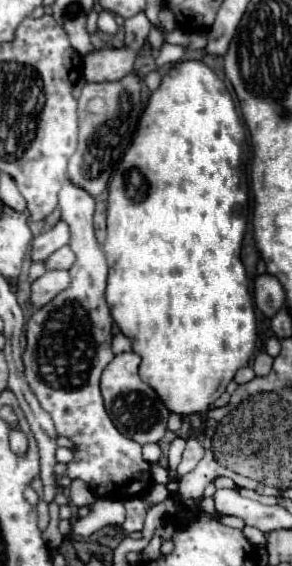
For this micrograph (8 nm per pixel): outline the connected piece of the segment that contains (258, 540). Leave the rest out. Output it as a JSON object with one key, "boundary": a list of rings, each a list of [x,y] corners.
{"boundary":[[[246,525],[246,527],[242,529],[242,533],[244,533],[244,537],[246,537],[252,545],[256,545],[256,547],[260,547],[260,549],[264,547],[266,537],[264,537],[264,533],[262,533],[262,531],[258,531],[256,527],[248,527],[248,525]]]}

